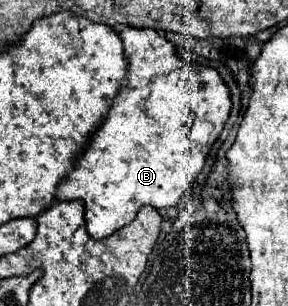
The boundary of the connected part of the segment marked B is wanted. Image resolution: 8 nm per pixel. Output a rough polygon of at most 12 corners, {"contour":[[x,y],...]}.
{"contour":[[121,26],[119,90],[57,200],[95,240],[177,206],[231,112],[215,68]]}

